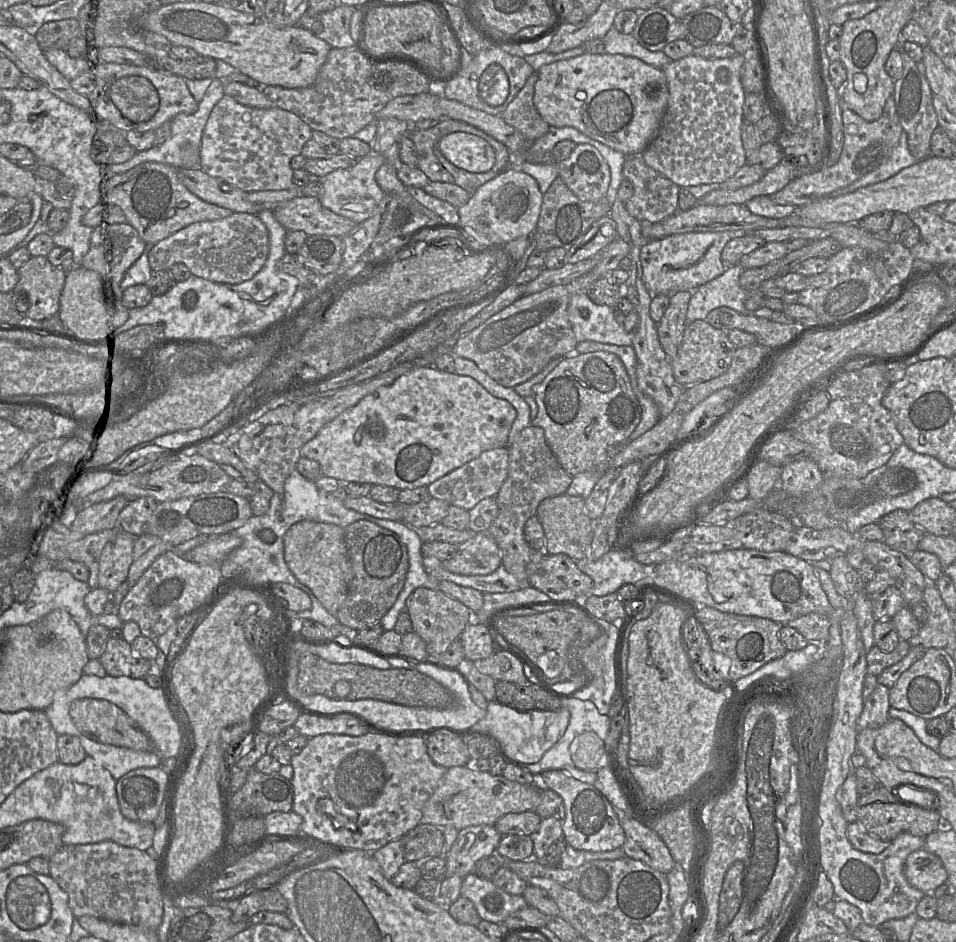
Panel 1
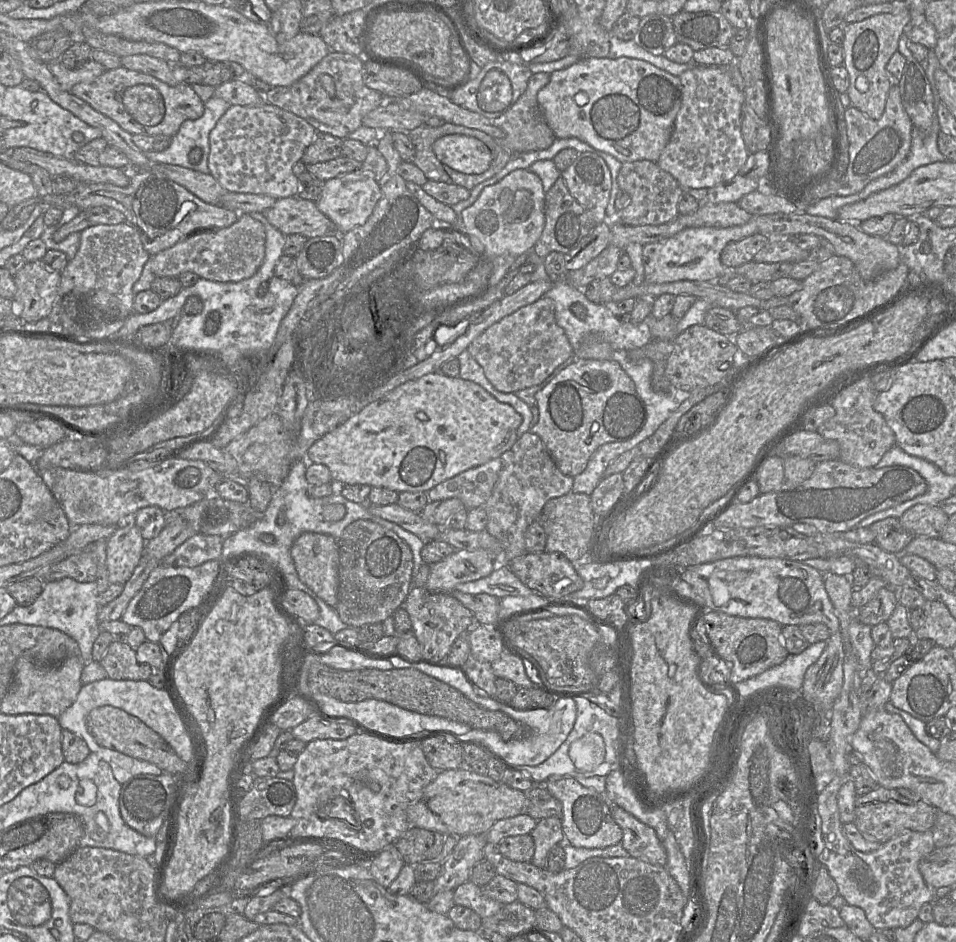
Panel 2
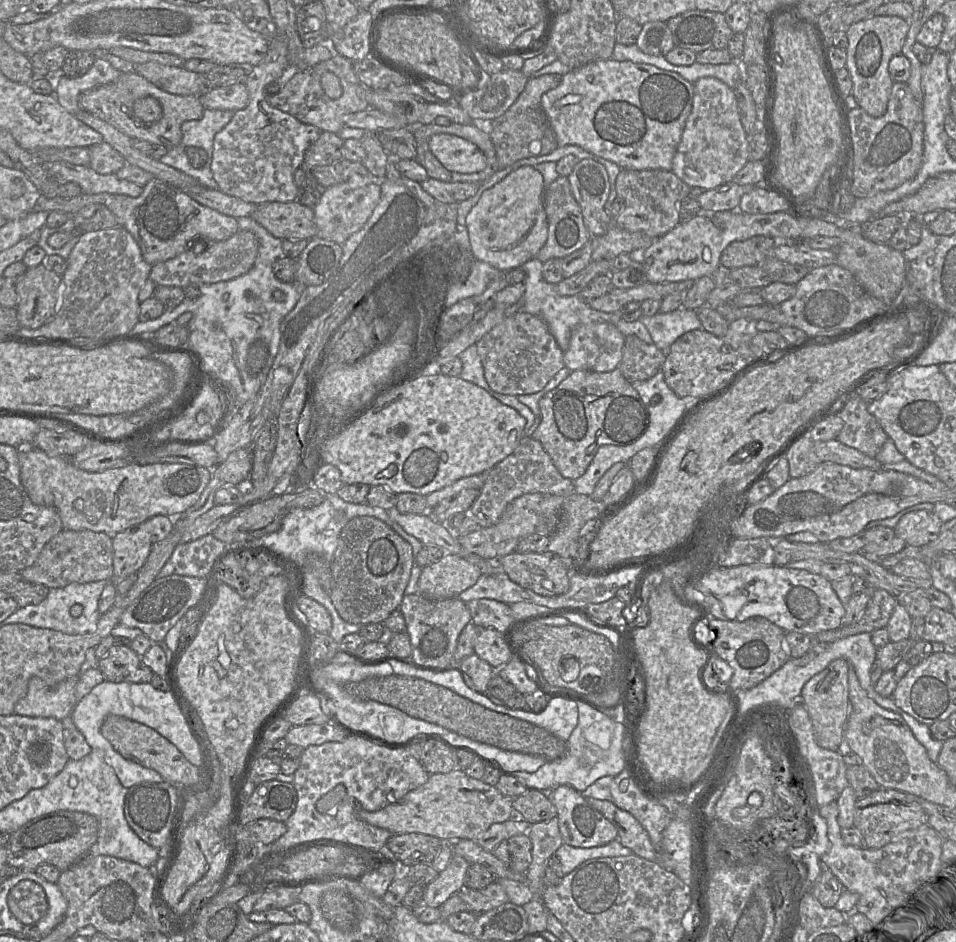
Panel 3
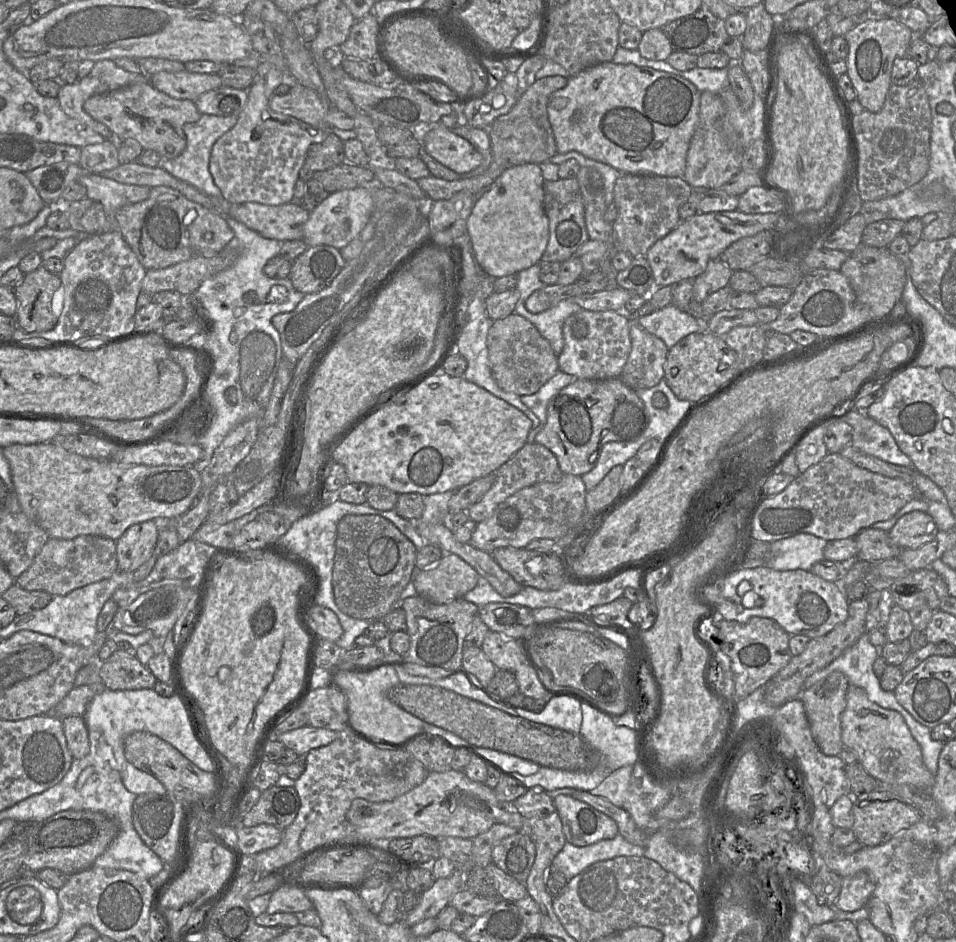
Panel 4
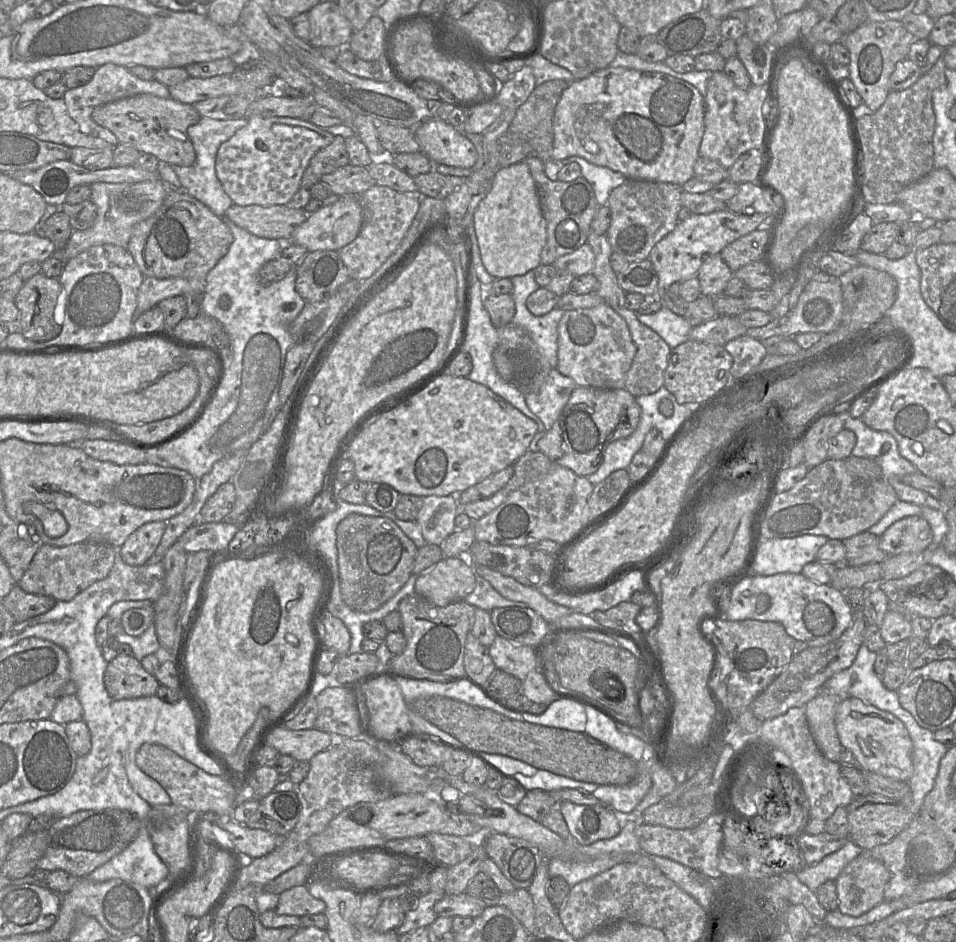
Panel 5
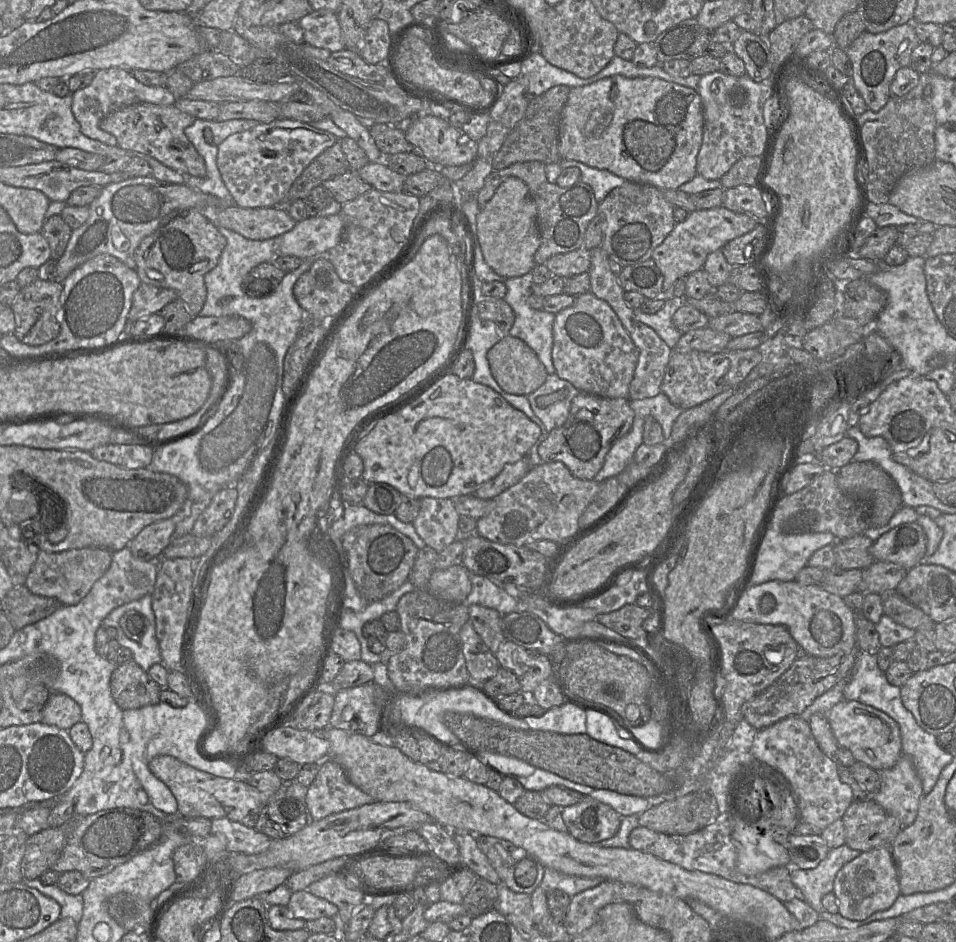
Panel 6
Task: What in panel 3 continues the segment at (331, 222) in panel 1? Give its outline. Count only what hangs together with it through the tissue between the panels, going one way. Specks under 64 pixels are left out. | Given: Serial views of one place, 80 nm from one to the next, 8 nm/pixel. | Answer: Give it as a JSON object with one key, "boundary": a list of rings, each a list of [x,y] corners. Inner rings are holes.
{"boundary":[[[298,200],[260,203],[250,217],[282,240],[310,240],[317,236],[313,208]]]}

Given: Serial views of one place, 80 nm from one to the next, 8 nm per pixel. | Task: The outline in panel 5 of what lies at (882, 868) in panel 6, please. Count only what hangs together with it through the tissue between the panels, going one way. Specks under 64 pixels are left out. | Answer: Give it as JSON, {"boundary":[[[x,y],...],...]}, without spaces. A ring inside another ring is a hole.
{"boundary":[[[860,854],[841,871],[836,882],[841,913],[857,917],[885,901],[884,891],[891,877],[879,860]]]}

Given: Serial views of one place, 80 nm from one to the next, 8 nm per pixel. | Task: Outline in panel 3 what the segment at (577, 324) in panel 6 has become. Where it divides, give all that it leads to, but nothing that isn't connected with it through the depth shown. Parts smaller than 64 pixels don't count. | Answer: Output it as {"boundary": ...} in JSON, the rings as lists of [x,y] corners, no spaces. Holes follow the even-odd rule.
{"boundary":[[[594,322],[579,324],[573,328],[569,348],[564,352],[565,367],[571,371],[591,370],[596,372],[610,372],[619,367],[626,336],[613,324]]]}

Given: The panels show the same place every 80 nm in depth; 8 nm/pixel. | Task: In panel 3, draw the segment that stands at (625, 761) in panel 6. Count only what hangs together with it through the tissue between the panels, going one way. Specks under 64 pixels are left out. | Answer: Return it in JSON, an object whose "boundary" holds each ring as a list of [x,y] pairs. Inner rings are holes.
{"boundary":[[[390,662],[394,673],[389,676],[372,676],[345,685],[349,696],[339,690],[334,698],[334,718],[339,725],[379,737],[392,743],[401,743],[419,735],[438,735],[454,748],[467,748],[482,760],[498,766],[502,773],[516,771],[535,772],[546,762],[554,761],[567,754],[568,740],[578,724],[576,701],[564,698],[549,698],[546,708],[539,713],[510,709],[497,705],[487,693],[471,689],[465,682],[457,665],[443,670],[420,668],[413,664]]]}

